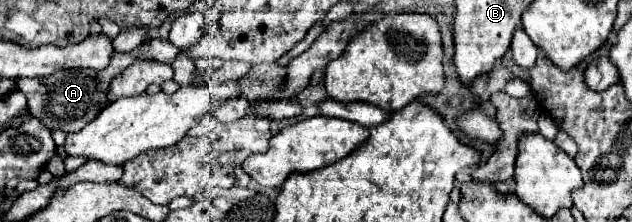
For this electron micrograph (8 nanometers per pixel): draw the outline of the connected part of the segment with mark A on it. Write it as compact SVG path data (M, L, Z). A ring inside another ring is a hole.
M150 39L136 49L128 53L114 53L110 59L110 65L106 71L96 69L62 69L48 77L22 77L18 81L18 89L28 99L28 111L32 117L36 117L46 129L56 131L62 129L66 133L76 133L82 127L86 127L98 113L108 105L108 87L116 75L120 75L128 65L132 65L136 59L156 59L164 63L172 63L178 55L178 49L170 41L162 39Z

